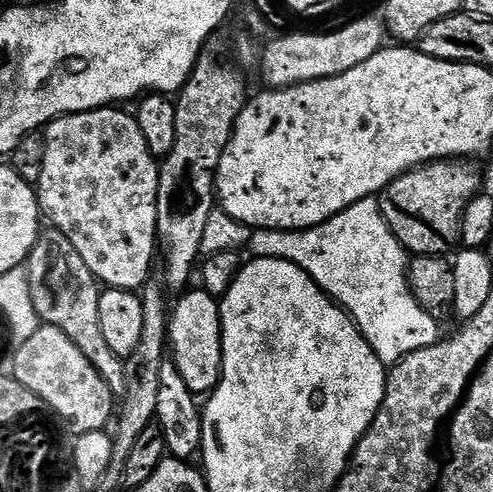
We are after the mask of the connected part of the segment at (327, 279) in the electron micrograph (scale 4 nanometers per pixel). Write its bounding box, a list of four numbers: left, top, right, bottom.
[247,197,439,368]

